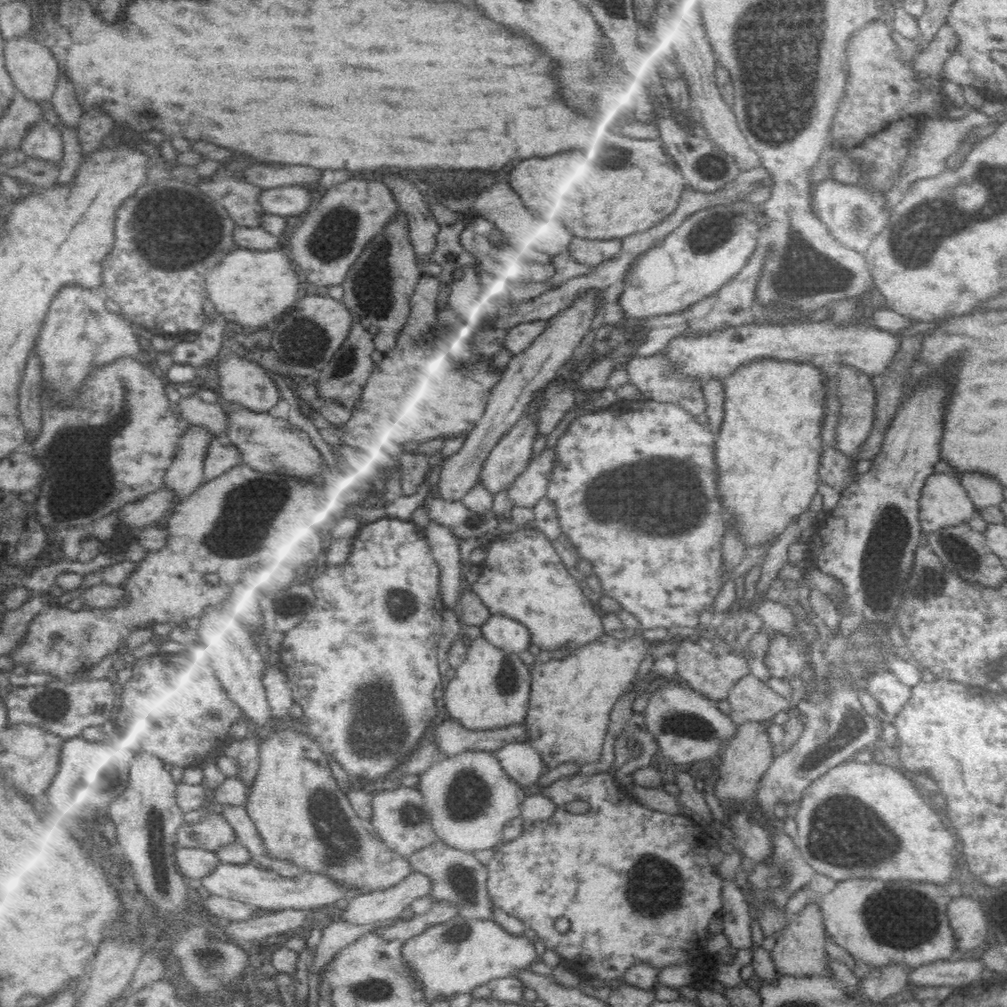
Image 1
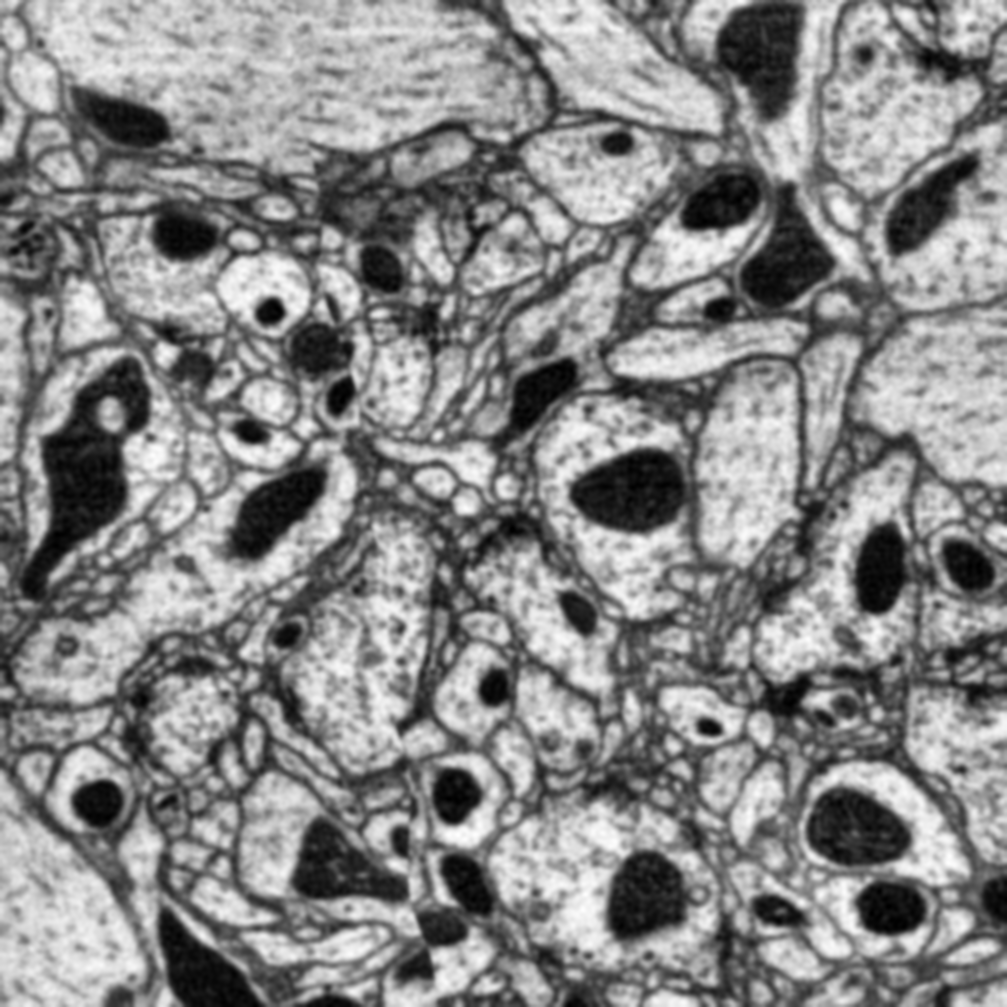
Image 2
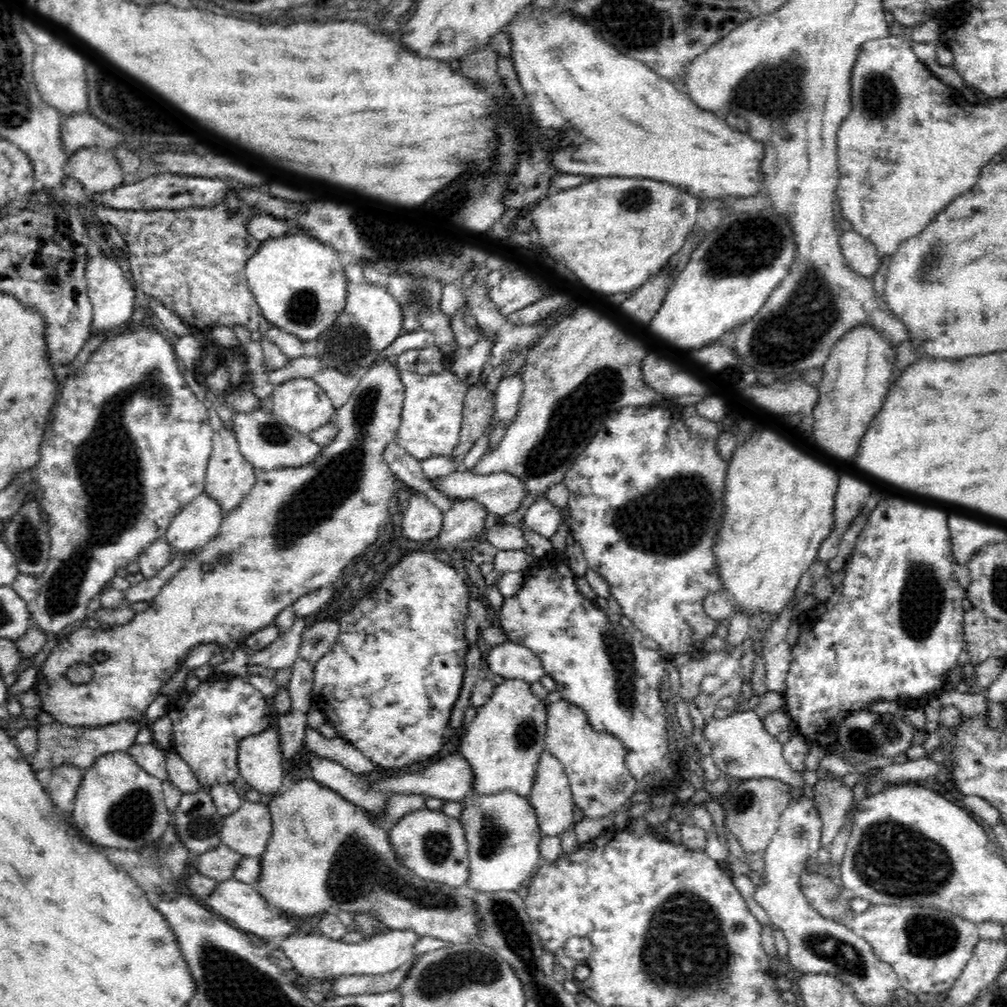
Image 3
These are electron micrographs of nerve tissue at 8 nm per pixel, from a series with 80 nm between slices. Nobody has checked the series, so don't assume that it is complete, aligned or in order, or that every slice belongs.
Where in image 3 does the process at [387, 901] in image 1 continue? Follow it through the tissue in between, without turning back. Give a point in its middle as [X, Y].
[317, 956]

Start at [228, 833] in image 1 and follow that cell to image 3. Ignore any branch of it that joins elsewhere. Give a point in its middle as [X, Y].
[220, 863]

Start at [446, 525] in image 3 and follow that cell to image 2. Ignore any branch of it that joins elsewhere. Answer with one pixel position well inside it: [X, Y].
[436, 482]

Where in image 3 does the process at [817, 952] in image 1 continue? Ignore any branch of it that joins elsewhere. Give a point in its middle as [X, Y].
[823, 995]

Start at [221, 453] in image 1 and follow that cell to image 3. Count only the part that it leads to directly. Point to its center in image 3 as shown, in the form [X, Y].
[230, 477]

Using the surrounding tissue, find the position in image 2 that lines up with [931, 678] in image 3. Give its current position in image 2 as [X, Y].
[893, 656]

